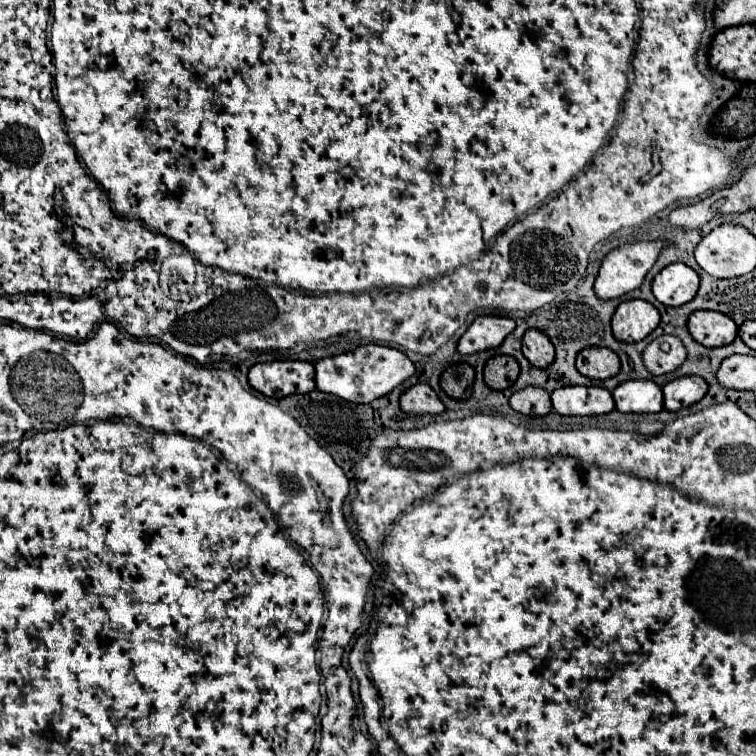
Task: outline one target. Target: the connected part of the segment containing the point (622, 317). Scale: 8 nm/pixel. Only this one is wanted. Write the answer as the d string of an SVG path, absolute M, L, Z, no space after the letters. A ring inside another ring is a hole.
M648 301L620 303L612 317L612 333L622 343L636 343L648 337L660 323L660 313Z

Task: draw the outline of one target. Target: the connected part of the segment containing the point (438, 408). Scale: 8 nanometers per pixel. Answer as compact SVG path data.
M420 383L410 387L402 397L400 397L400 409L404 415L416 413L416 415L440 415L446 411L438 395L432 391L430 385Z

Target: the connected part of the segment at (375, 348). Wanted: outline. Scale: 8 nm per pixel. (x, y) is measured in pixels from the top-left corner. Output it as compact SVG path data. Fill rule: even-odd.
M366 345L358 347L352 353L342 353L336 357L328 357L316 363L316 387L324 393L338 395L344 401L352 403L372 403L388 395L392 389L402 385L408 377L414 375L414 363L398 349L382 347L382 345Z

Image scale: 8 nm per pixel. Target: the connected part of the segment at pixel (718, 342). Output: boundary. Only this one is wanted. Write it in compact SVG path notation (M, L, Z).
M696 311L688 319L688 329L694 341L714 349L730 345L738 337L738 327L732 319L716 311Z

